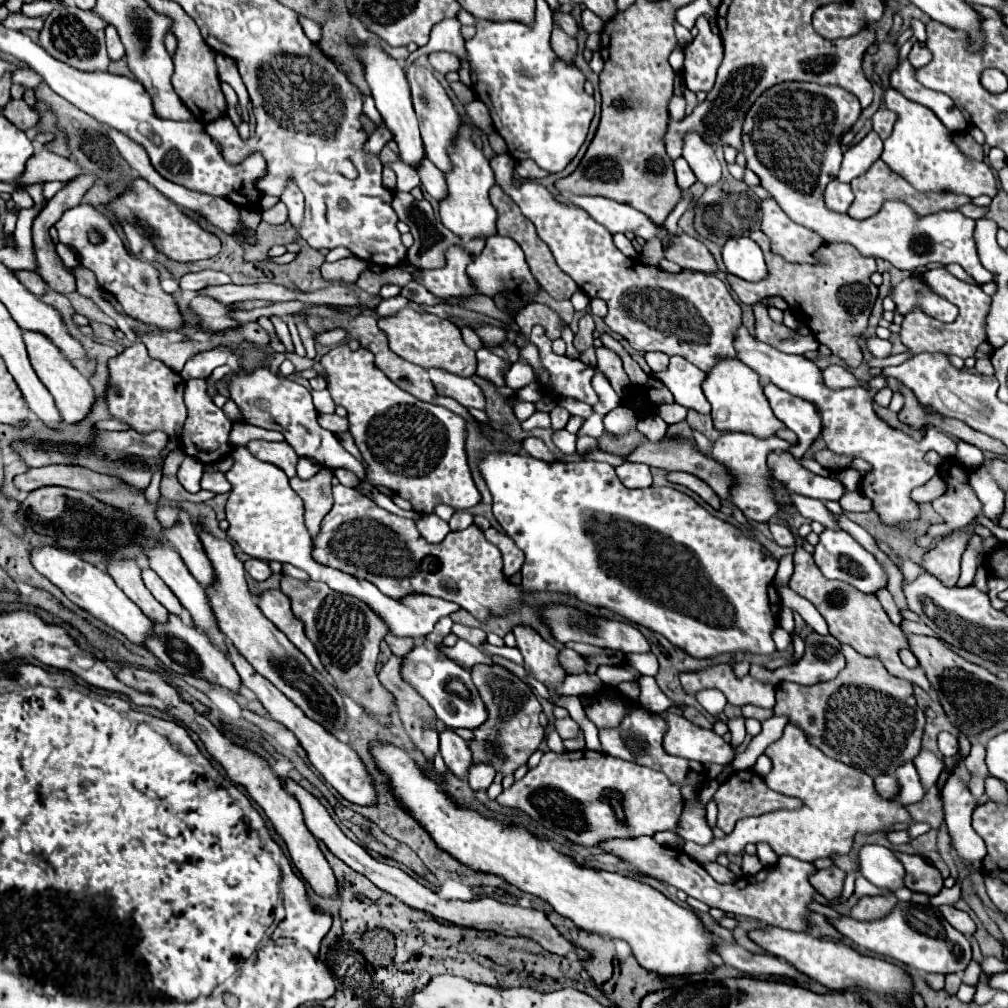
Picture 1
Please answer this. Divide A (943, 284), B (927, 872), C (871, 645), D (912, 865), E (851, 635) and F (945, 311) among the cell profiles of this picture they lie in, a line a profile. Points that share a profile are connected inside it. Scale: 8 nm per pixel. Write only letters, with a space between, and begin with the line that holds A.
A
B D
C E
F

